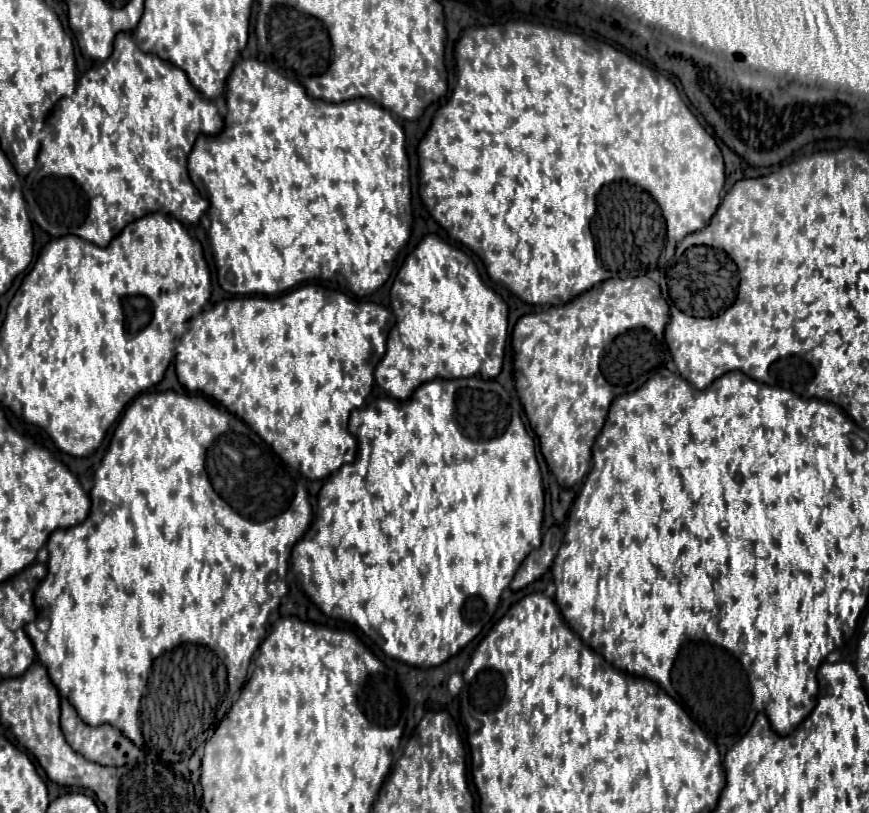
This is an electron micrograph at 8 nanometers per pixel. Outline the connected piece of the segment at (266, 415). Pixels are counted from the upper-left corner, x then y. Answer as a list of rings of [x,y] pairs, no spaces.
[[[301,285],[289,293],[277,295],[277,297],[241,297],[241,299],[223,299],[215,303],[209,311],[201,311],[187,323],[187,333],[179,339],[177,353],[175,353],[175,371],[179,381],[191,391],[191,393],[205,393],[207,397],[215,399],[221,403],[227,411],[235,413],[241,417],[255,433],[261,433],[265,441],[269,441],[269,446],[283,459],[293,465],[299,473],[303,473],[307,479],[327,479],[331,473],[335,473],[341,465],[353,463],[355,453],[357,453],[357,441],[355,437],[347,431],[347,419],[353,409],[359,409],[367,395],[371,393],[373,387],[373,371],[375,365],[379,363],[377,359],[383,357],[385,353],[385,341],[389,335],[389,323],[393,321],[391,313],[371,301],[357,301],[351,299],[349,295],[341,291],[333,291],[321,285]]]

